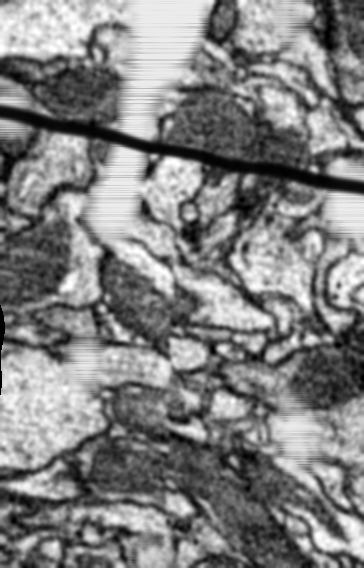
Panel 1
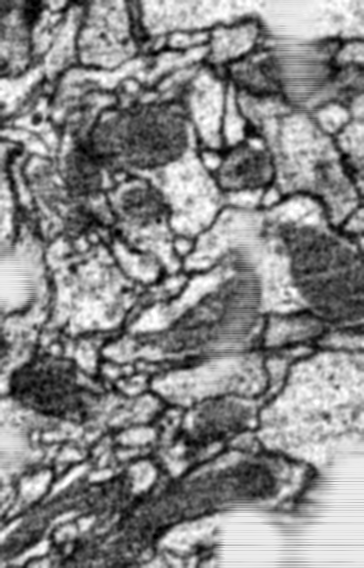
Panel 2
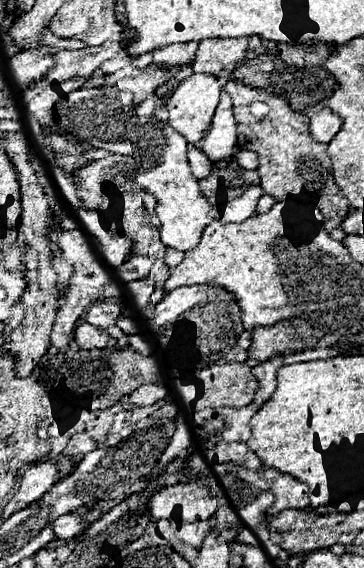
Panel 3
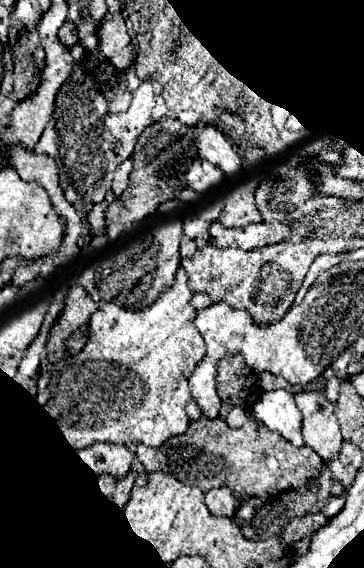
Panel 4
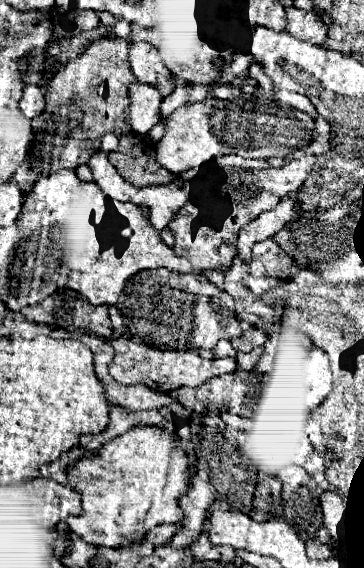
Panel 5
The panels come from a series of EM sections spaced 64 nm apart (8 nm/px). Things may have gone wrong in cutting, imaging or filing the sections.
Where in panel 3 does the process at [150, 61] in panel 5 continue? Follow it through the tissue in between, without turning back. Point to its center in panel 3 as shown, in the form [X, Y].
[191, 105]

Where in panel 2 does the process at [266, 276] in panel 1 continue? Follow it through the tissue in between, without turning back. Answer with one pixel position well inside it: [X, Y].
[91, 295]

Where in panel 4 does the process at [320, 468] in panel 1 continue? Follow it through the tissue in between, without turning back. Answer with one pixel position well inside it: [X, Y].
[115, 42]

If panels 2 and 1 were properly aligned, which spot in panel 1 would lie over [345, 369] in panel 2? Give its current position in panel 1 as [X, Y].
[20, 361]

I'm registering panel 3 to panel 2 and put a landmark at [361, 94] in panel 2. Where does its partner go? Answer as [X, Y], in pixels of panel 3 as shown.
[357, 102]

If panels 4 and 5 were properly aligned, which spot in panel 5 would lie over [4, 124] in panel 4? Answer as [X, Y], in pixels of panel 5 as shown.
[201, 543]

